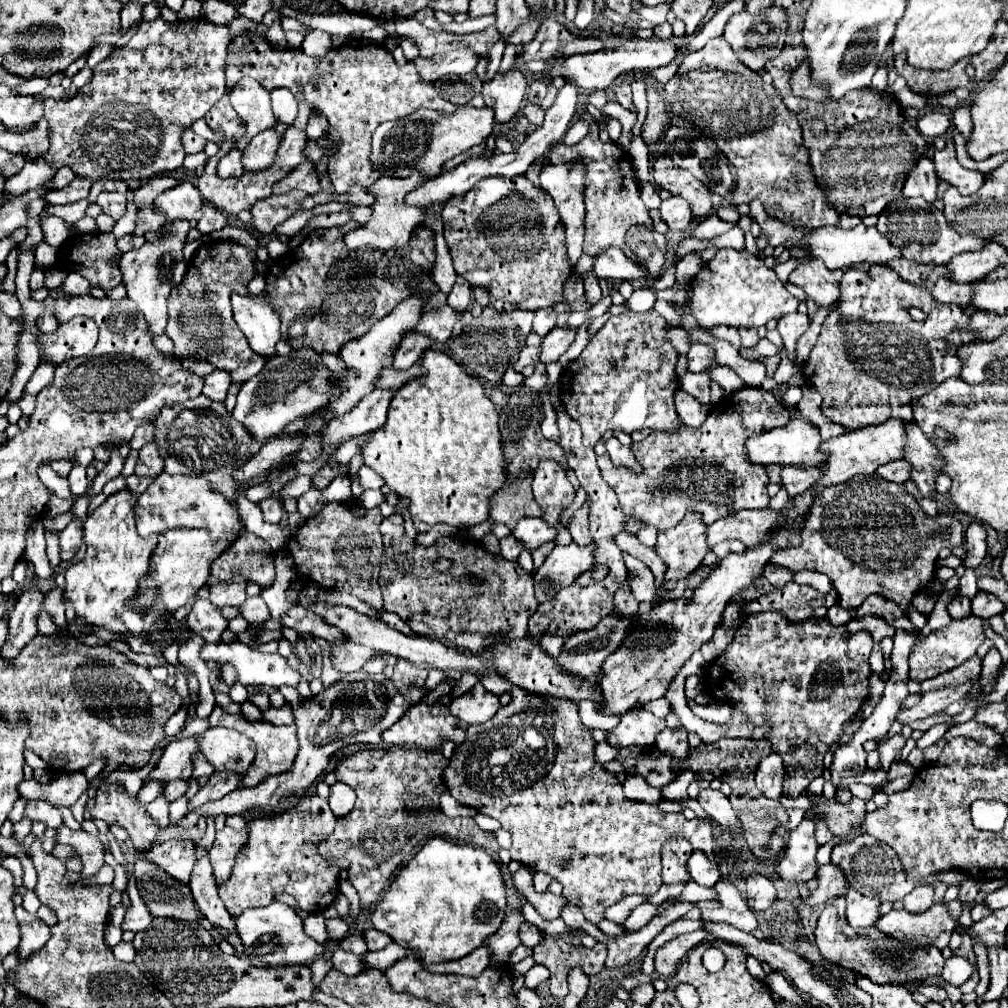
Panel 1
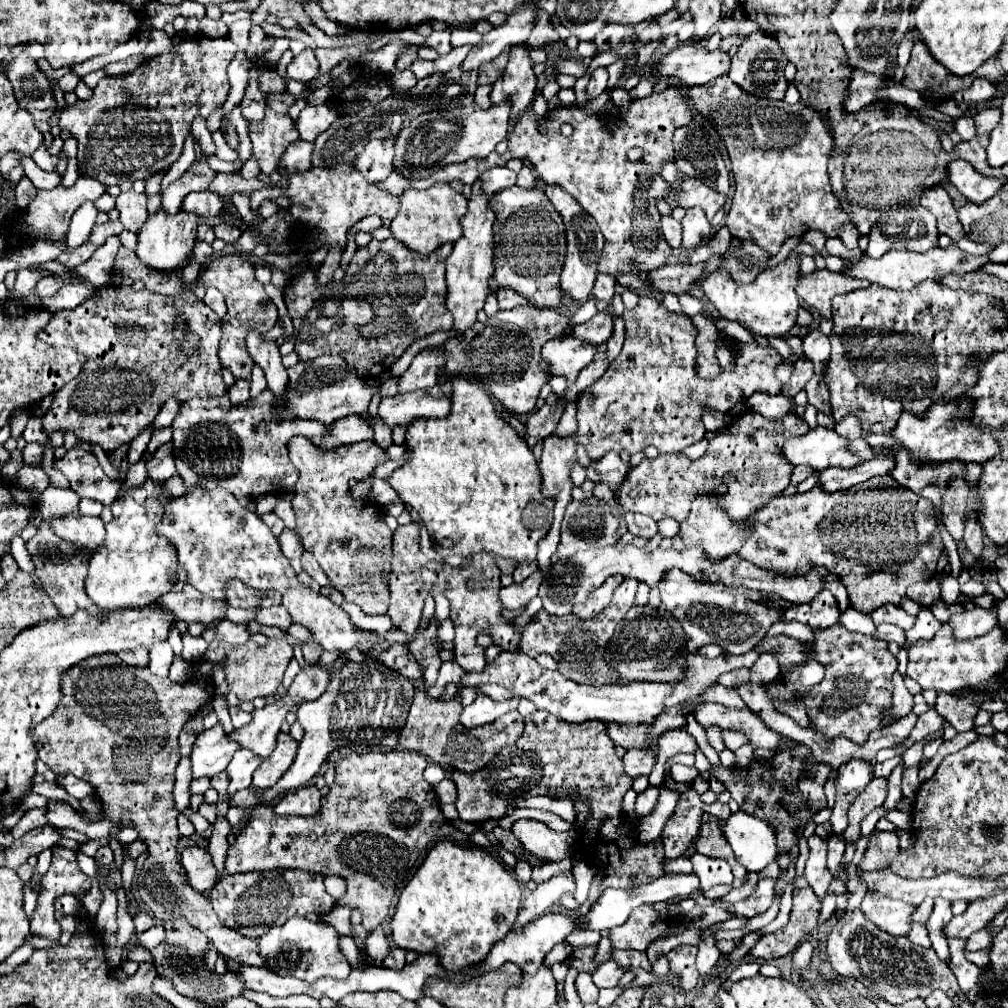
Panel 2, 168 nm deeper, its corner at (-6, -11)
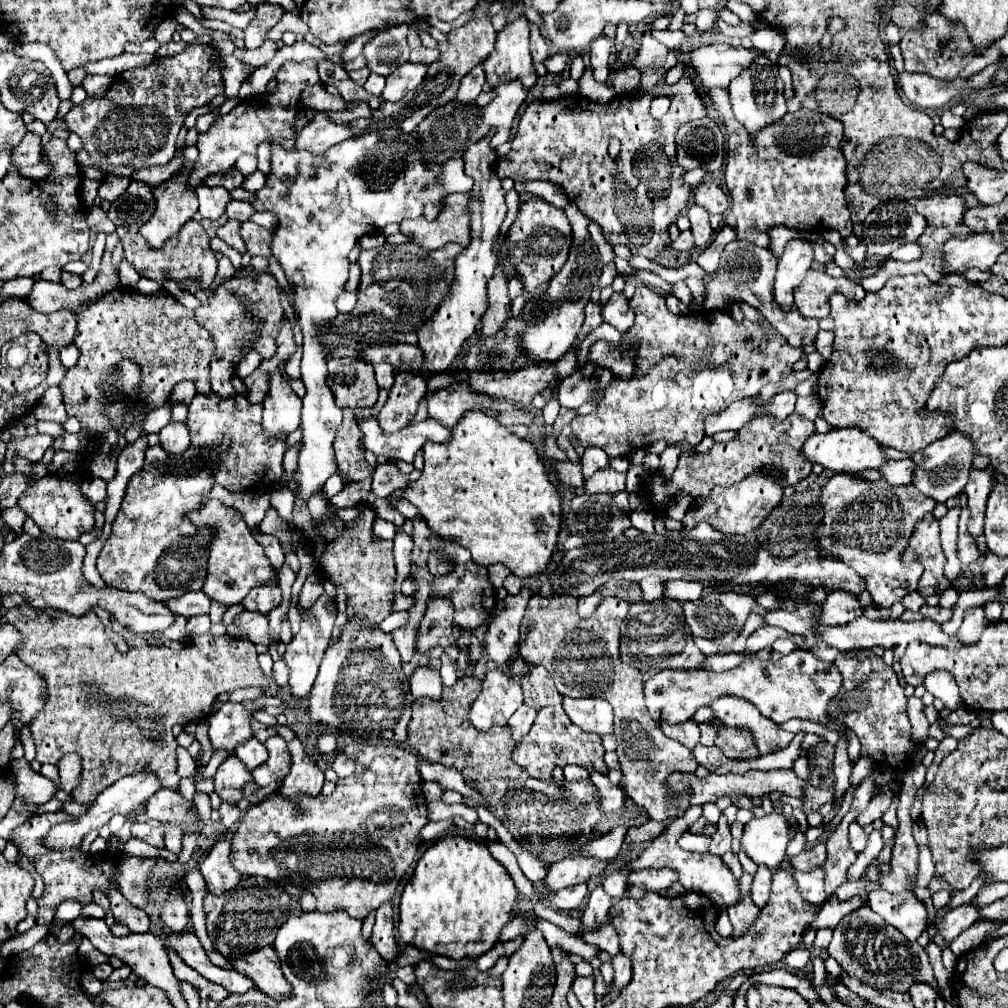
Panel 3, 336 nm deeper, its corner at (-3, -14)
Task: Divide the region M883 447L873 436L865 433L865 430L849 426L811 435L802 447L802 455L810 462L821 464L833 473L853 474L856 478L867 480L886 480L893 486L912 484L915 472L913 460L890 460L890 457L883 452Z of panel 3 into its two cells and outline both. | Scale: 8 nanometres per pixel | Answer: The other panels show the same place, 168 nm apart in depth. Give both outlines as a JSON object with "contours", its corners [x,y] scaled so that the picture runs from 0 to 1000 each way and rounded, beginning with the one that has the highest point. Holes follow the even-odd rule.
{"contours":[[[[850,423],[825,426],[819,430],[809,430],[800,437],[796,443],[796,451],[804,458],[814,460],[826,469],[849,470],[861,465],[870,465],[883,457],[883,453],[876,448],[876,441],[858,427]]],[[[904,455],[883,456],[870,465],[861,465],[847,470],[849,474],[860,476],[879,476],[882,481],[901,482],[905,480],[908,468],[907,458]]]]}

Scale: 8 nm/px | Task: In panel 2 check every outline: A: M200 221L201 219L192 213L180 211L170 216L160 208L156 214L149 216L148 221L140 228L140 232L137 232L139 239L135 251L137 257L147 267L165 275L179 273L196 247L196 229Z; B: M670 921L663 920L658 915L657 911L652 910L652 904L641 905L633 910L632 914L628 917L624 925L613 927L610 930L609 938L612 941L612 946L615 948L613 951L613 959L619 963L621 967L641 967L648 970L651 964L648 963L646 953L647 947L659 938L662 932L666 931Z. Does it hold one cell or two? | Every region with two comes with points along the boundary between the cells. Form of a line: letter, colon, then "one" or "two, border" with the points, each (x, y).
A: one
B: two, border (615, 949), (633, 948), (645, 950)

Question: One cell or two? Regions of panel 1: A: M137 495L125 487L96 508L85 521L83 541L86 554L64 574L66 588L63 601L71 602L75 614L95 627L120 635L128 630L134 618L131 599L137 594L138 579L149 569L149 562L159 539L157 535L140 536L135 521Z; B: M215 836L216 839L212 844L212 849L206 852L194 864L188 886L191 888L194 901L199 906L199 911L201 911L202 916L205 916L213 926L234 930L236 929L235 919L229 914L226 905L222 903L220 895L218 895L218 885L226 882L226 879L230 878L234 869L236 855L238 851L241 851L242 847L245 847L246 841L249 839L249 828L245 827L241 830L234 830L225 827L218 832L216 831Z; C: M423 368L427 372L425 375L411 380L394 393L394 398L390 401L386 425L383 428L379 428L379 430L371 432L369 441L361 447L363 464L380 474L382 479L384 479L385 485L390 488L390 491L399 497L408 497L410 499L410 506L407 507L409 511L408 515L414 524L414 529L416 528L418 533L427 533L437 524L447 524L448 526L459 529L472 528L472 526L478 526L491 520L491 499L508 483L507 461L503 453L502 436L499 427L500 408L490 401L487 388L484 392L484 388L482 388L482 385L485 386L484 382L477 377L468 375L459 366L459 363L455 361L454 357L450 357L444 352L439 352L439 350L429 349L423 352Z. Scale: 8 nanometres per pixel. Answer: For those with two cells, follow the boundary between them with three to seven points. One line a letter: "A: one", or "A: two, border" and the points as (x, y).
A: one
B: two, border (209, 852), (209, 862), (215, 881), (218, 884)
C: one

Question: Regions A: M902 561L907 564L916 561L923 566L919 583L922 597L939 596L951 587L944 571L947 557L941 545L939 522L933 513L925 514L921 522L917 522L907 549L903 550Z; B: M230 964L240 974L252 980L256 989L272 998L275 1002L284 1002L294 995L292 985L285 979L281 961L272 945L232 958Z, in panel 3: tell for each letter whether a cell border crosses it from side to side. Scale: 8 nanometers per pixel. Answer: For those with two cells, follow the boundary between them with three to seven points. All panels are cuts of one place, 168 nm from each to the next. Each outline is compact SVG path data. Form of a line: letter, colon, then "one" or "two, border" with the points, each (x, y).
A: one
B: one

